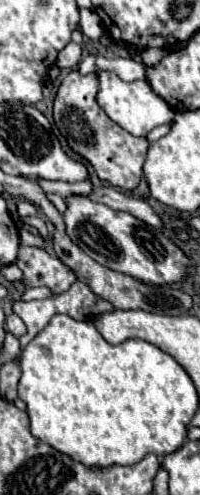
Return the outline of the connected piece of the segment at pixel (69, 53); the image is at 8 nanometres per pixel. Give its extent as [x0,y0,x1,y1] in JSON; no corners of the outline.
[56,41,82,69]

